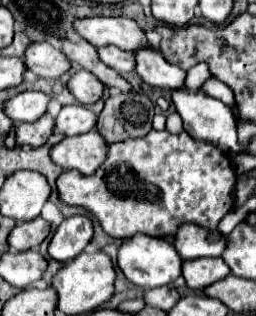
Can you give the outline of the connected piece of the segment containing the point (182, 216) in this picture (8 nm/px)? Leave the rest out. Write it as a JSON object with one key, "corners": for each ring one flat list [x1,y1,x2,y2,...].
{"corners":[[151,130,143,138,129,138,125,142,111,144,105,164,101,164,101,168,97,168,91,176,77,170,65,170,57,178,57,192,61,202,83,206,93,212,111,238,125,240,135,234,171,238,177,234,177,228,187,222,215,230,219,220,233,208,231,192,235,188,235,178,237,176,229,158,225,158,225,154,221,154,215,146,209,146,209,142,197,142,185,132,171,134,167,130]]}

